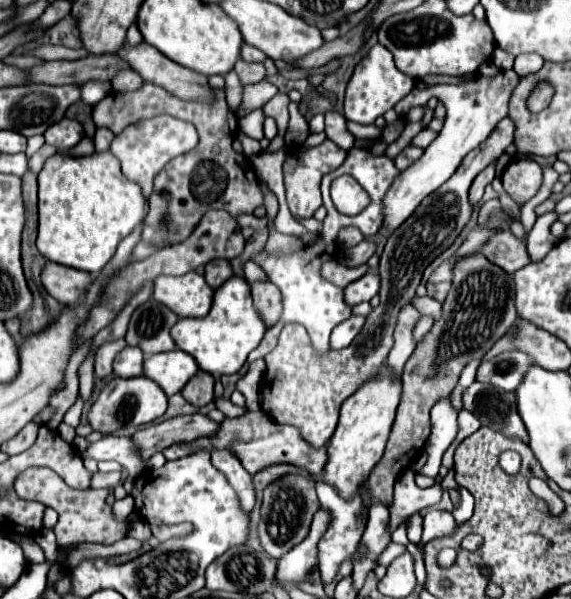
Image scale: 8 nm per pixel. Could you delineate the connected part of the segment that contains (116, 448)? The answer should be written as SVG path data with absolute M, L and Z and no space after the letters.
M106 435L98 443L92 443L84 453L84 457L92 457L96 461L112 459L118 461L130 477L138 477L144 471L144 461L140 449L134 445L132 437L114 437Z

